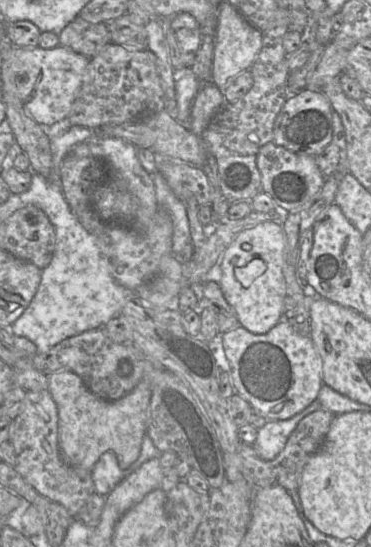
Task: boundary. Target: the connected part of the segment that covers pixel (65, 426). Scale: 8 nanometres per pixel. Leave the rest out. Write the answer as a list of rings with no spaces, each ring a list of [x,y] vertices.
[[[71,370],[48,376],[48,390],[58,409],[58,445],[62,458],[73,467],[89,472],[106,451],[115,453],[121,469],[127,469],[141,452],[151,399],[151,383],[142,380],[131,392],[116,401],[106,401],[91,393]]]

